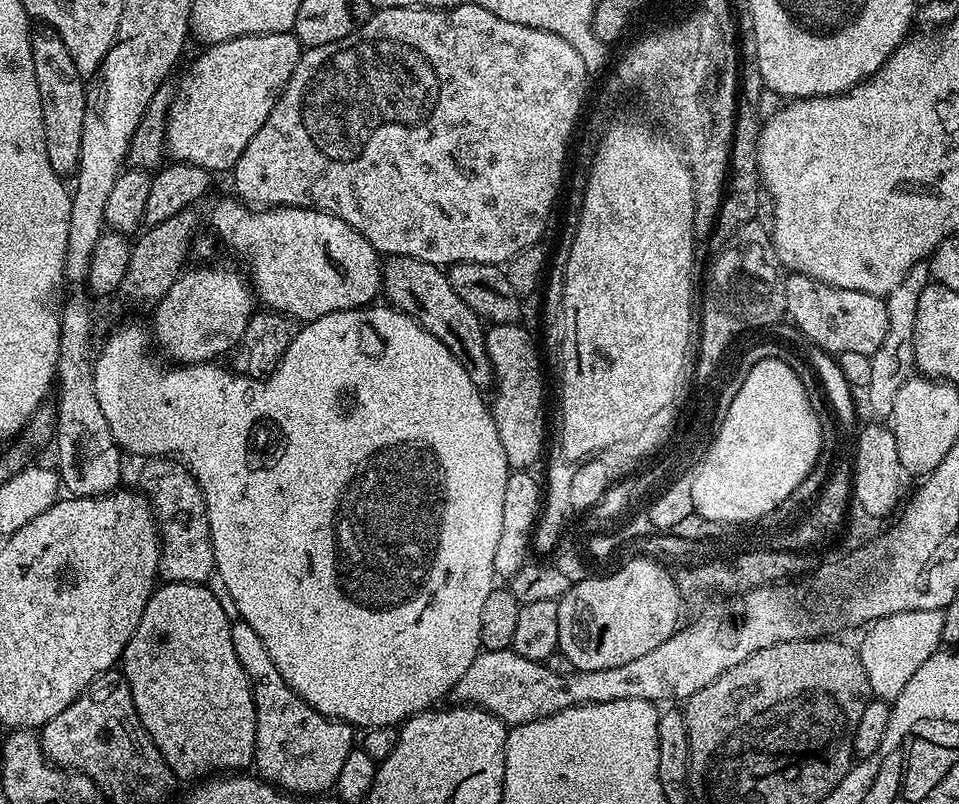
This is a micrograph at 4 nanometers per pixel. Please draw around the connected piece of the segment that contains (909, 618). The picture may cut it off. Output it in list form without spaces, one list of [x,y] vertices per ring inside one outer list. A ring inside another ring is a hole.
[[[902,610],[902,614],[890,614],[867,625],[868,633],[858,643],[858,651],[875,699],[896,700],[922,662],[938,651],[942,644],[943,617],[941,610]]]

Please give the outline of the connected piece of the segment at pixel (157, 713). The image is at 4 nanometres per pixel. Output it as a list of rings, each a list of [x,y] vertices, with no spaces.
[[[161,583],[146,602],[146,606],[142,610],[142,618],[138,618],[138,626],[134,630],[130,642],[124,647],[122,675],[130,686],[130,694],[134,698],[134,710],[138,714],[146,734],[168,763],[168,769],[172,771],[172,775],[177,781],[192,780],[191,782],[196,782],[201,778],[211,777],[213,774],[227,773],[229,770],[248,770],[253,767],[256,759],[256,707],[252,701],[252,682],[249,680],[246,670],[242,670],[242,662],[238,662],[238,654],[234,654],[234,642],[230,642],[233,621],[228,620],[229,609],[226,607],[225,601],[221,600],[204,584]]]

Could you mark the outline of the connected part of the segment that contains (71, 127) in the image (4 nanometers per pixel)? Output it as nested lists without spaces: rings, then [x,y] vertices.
[[[39,30],[32,33],[32,57],[34,58],[34,78],[38,78],[38,94],[42,98],[42,118],[46,130],[46,154],[50,158],[50,166],[62,178],[73,175],[78,166],[80,147],[82,146],[82,118],[86,118],[86,80],[81,76],[78,66],[74,66],[74,58],[70,58],[70,50],[66,50],[66,42],[58,38],[51,30]]]

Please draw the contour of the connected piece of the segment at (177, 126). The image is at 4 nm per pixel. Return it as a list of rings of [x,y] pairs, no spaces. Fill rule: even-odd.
[[[279,32],[278,34],[262,34],[261,36],[239,36],[233,40],[226,42],[218,42],[217,44],[207,45],[203,49],[205,52],[193,62],[188,68],[188,73],[181,78],[180,84],[175,85],[176,97],[168,111],[168,129],[166,130],[167,151],[170,153],[173,161],[182,164],[193,164],[194,166],[202,166],[208,172],[219,174],[227,170],[235,169],[238,158],[242,158],[242,154],[246,150],[246,146],[250,146],[250,138],[254,138],[254,134],[258,134],[258,130],[262,130],[262,126],[266,122],[266,118],[270,118],[270,110],[274,110],[274,106],[278,102],[278,98],[284,95],[286,86],[290,82],[290,78],[294,74],[294,70],[300,61],[302,45],[296,39],[292,32]]]

